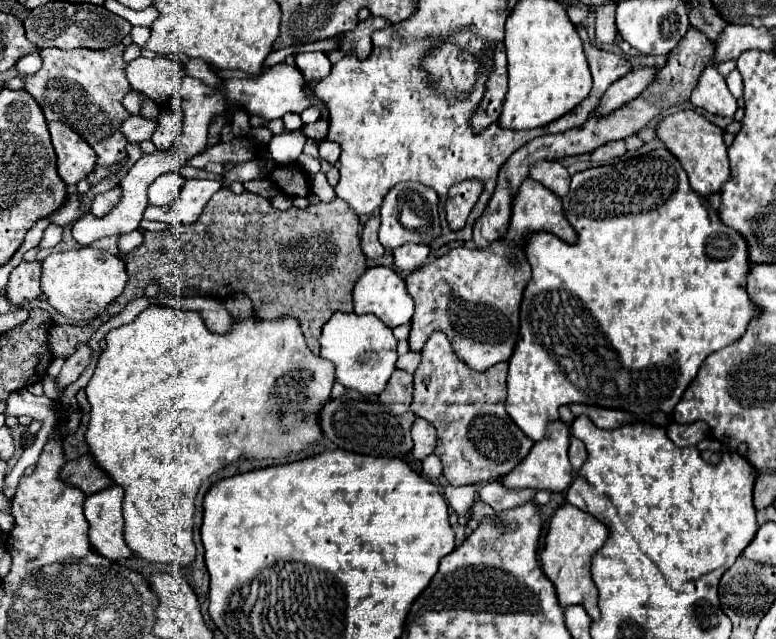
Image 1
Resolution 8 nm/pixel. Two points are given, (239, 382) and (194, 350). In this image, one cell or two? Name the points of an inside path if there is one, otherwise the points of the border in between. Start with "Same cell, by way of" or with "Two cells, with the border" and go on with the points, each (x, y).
Same cell, by way of (238, 382)

